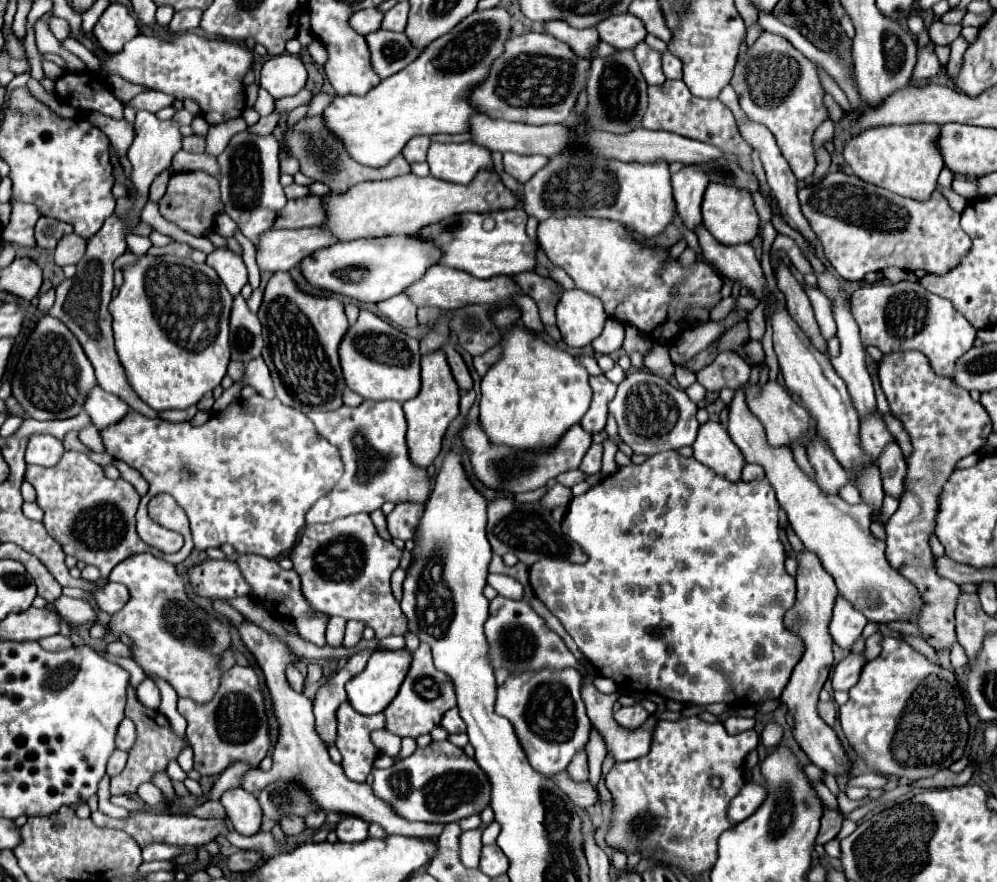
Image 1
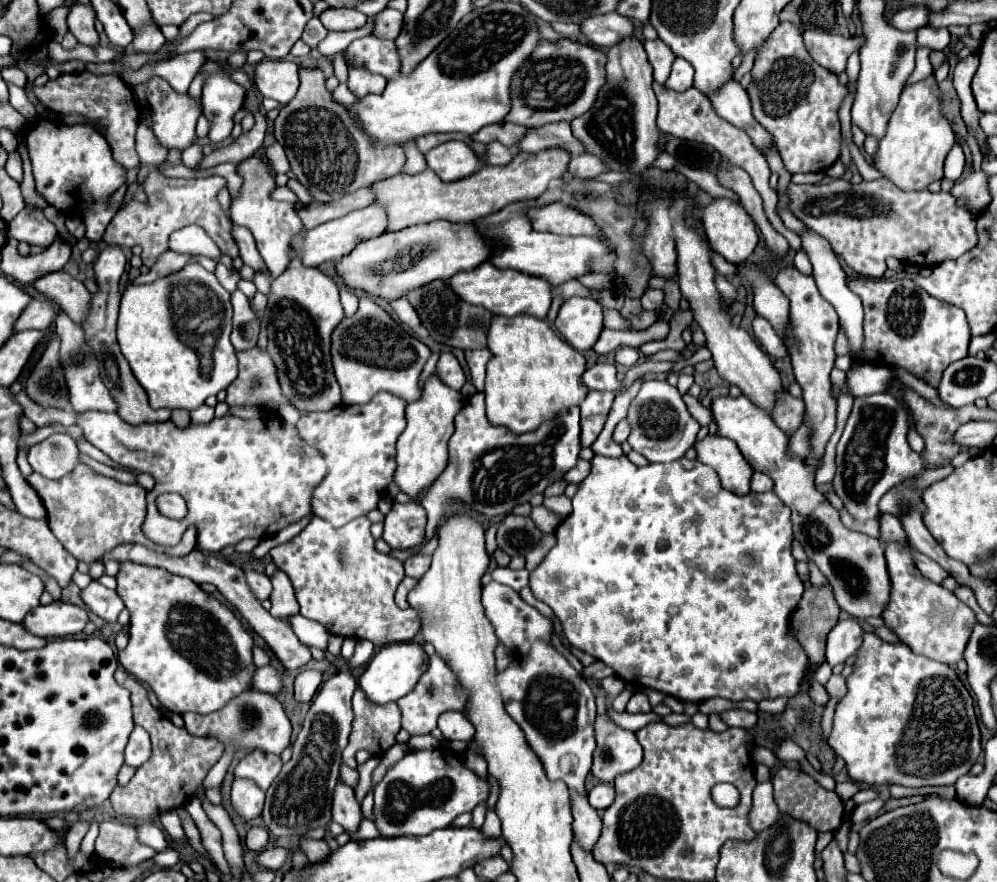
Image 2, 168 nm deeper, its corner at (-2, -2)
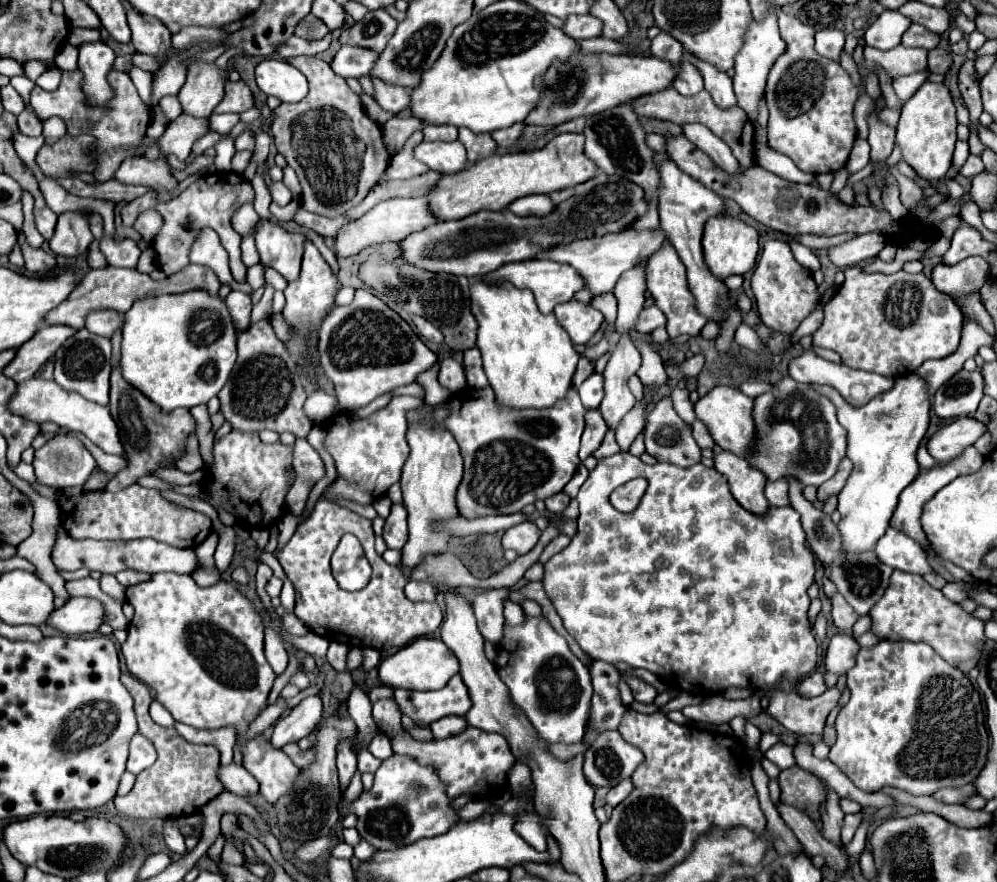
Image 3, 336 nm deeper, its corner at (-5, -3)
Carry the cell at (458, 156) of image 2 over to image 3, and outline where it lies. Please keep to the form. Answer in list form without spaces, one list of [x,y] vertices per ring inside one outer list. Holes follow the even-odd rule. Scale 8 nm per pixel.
[[[422,140],[414,148],[414,158],[424,162],[430,170],[442,174],[456,174],[466,166],[466,150],[456,142],[426,142]]]

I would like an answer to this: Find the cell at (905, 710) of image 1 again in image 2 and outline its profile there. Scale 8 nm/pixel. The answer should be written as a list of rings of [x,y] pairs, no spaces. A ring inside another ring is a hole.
[[[865,633],[863,635],[863,645],[857,651],[857,661],[855,661],[855,671],[847,677],[847,687],[849,693],[837,703],[835,707],[835,715],[833,715],[833,729],[829,735],[829,745],[833,747],[833,751],[845,761],[849,777],[857,783],[865,783],[865,785],[881,785],[881,783],[897,783],[897,785],[905,785],[905,787],[925,787],[925,785],[953,785],[959,777],[967,775],[969,769],[977,763],[979,755],[981,755],[981,745],[979,745],[979,727],[977,727],[977,719],[973,713],[973,699],[969,695],[969,691],[965,689],[963,681],[959,679],[957,671],[951,669],[945,663],[939,661],[931,661],[923,655],[913,653],[905,643],[885,643],[881,641],[875,633]]]

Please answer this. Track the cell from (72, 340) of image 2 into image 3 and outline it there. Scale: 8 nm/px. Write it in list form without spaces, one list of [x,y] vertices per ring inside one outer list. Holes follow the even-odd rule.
[[[82,328],[80,332],[76,332],[76,336],[66,340],[66,344],[62,344],[62,348],[56,352],[54,380],[62,388],[66,388],[70,392],[78,392],[86,400],[92,400],[96,404],[106,406],[108,404],[108,390],[110,390],[110,370],[112,370],[110,358],[112,358],[110,340],[96,336],[96,334],[88,332],[86,328]]]

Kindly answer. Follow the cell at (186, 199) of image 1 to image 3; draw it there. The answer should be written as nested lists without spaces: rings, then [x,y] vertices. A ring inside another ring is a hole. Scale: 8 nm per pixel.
[[[218,172],[218,174],[208,174],[202,176],[200,180],[196,180],[190,188],[186,188],[180,196],[168,200],[168,202],[160,202],[156,198],[156,192],[146,192],[144,196],[128,202],[122,208],[122,222],[124,226],[132,226],[136,216],[148,208],[154,208],[162,214],[164,218],[164,226],[158,232],[158,236],[154,238],[154,250],[158,252],[158,262],[160,268],[172,276],[180,270],[186,268],[186,256],[190,254],[190,246],[194,242],[194,238],[200,234],[202,228],[214,228],[218,232],[222,246],[226,248],[228,256],[230,256],[230,272],[234,276],[236,282],[246,282],[246,266],[240,260],[240,234],[232,228],[232,214],[244,204],[244,202],[254,202],[254,188],[252,184],[234,172]]]

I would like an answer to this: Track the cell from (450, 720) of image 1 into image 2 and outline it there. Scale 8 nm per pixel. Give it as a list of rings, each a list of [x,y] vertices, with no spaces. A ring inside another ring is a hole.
[[[447,711],[439,717],[439,725],[437,725],[447,741],[471,741],[475,729],[471,727],[471,723],[467,723],[467,719],[463,719],[461,711]]]

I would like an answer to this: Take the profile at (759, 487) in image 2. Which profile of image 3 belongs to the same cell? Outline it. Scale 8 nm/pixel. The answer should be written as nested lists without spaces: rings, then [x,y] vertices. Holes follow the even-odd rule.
[[[776,480],[766,484],[766,498],[772,506],[790,506],[788,500],[788,482],[786,480]]]

